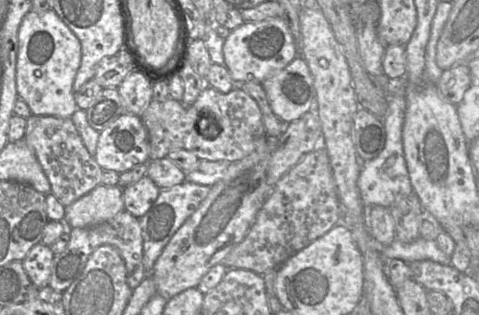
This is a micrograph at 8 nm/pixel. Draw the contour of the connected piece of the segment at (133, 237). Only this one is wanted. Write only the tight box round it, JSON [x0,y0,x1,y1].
[49,210,147,292]

